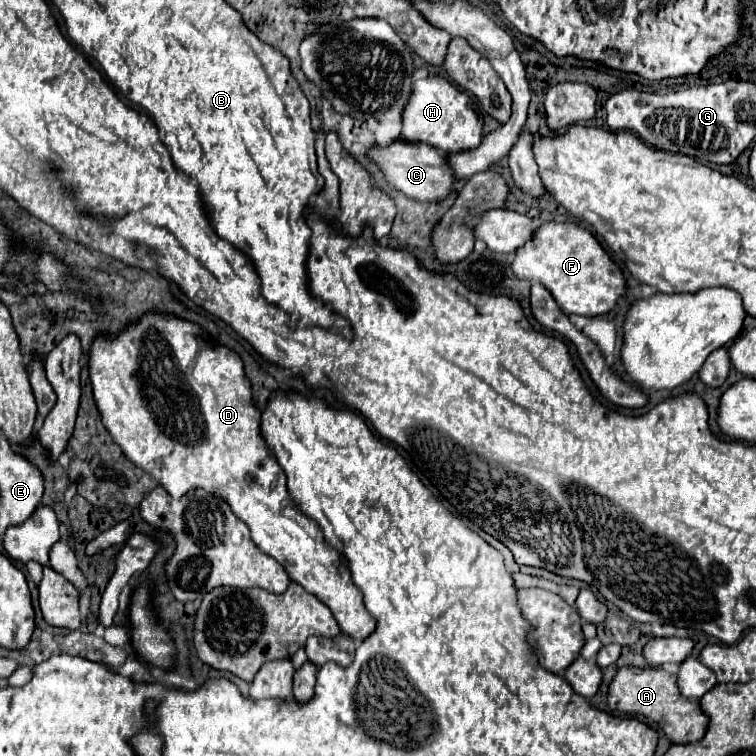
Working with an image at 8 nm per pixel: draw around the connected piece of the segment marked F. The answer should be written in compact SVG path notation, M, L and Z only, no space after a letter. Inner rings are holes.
M545 222L535 228L531 240L517 248L511 268L517 278L543 284L567 316L605 314L625 292L625 278L619 266L609 258L589 230L575 224Z

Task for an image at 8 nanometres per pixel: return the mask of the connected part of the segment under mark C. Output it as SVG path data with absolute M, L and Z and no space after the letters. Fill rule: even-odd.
M397 138L387 146L371 144L367 148L367 158L377 166L377 170L383 174L383 180L391 188L415 200L443 200L451 192L451 186L455 182L445 162L445 156L441 156L437 148L427 146L423 142L409 142L409 140Z

